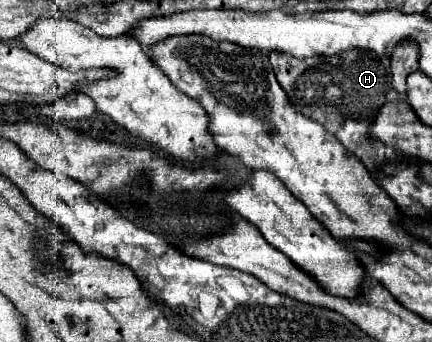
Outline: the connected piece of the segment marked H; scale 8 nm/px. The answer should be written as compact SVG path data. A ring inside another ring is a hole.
M269 52L269 62L291 104L303 116L317 120L335 136L347 120L357 122L357 132L367 134L387 92L393 88L389 56L377 56L375 52L339 52L337 56L309 56L305 60L297 60L285 52ZM331 90L339 90L339 94Z

